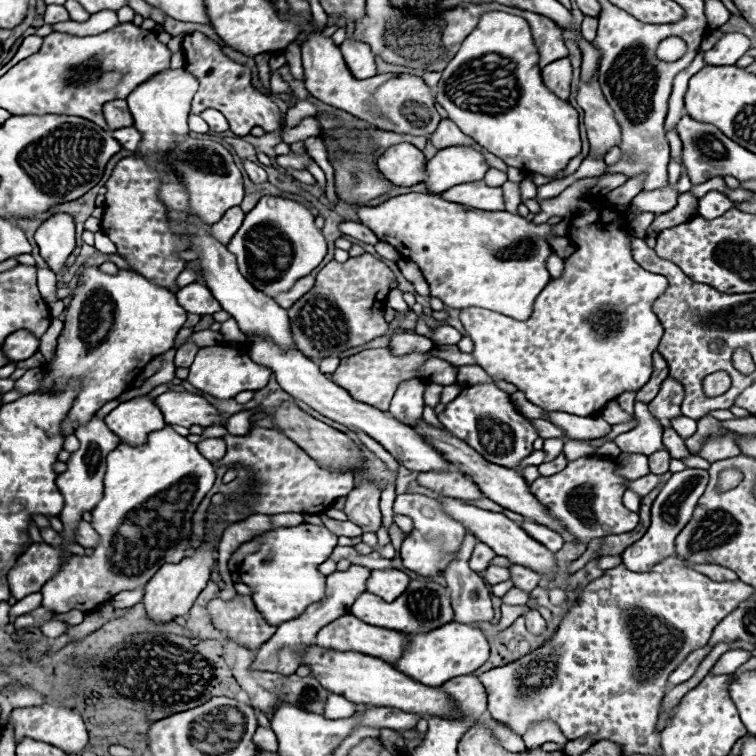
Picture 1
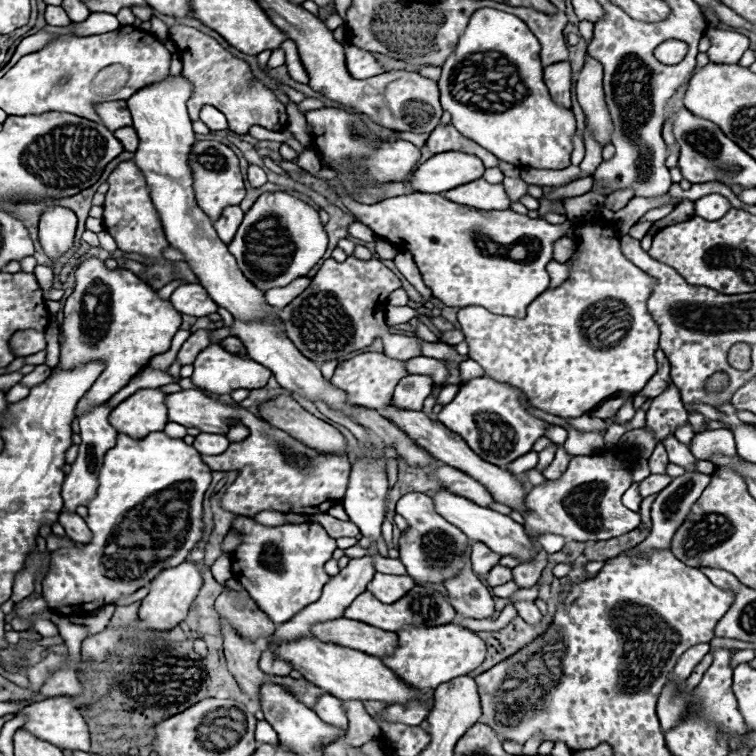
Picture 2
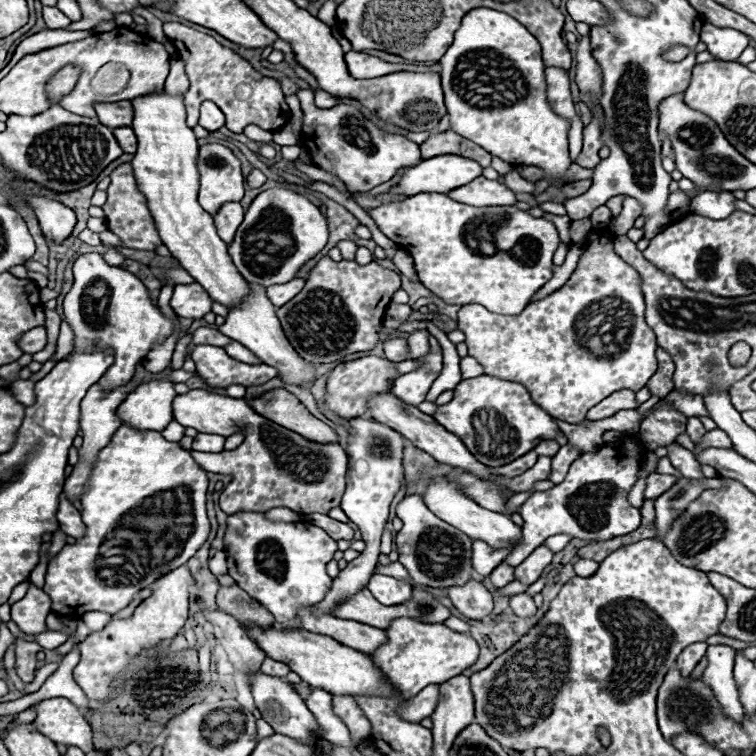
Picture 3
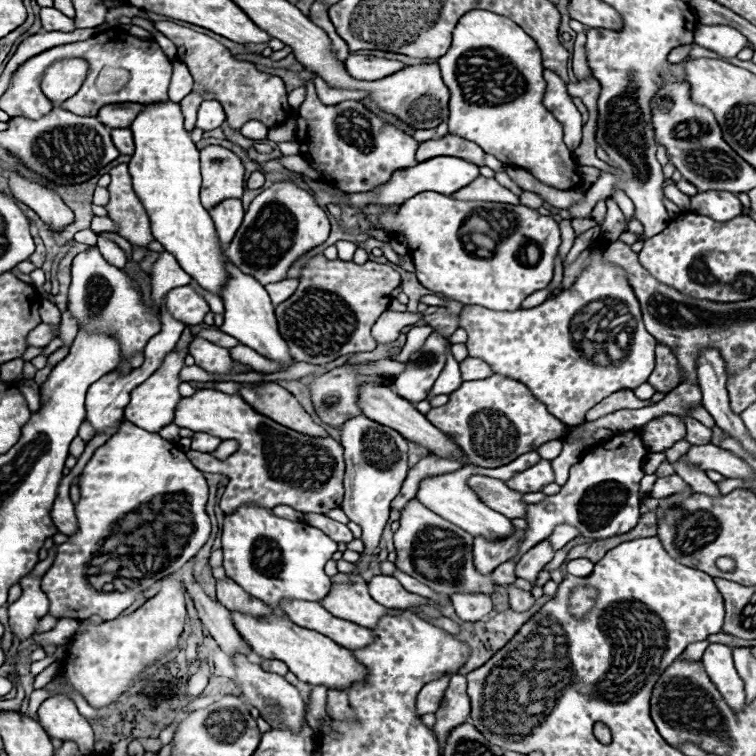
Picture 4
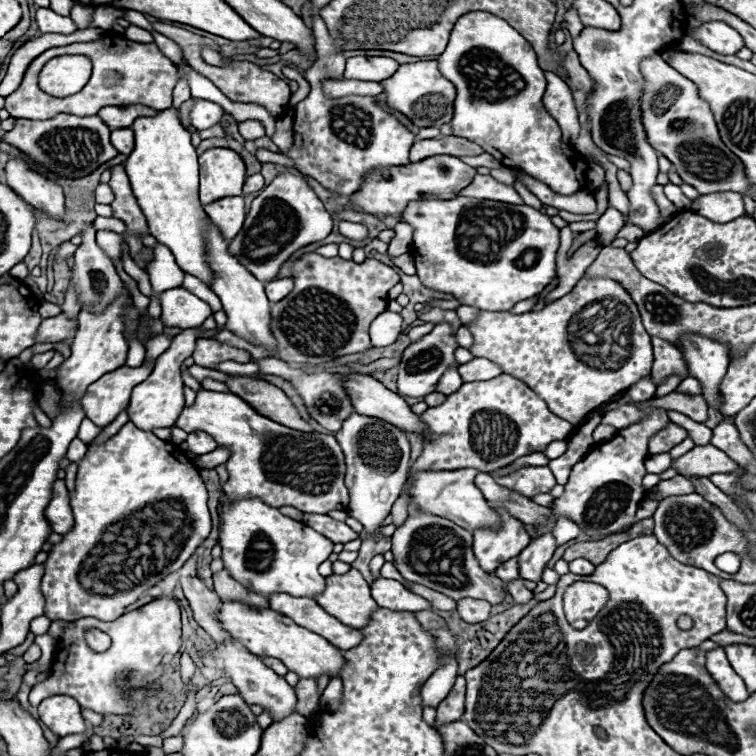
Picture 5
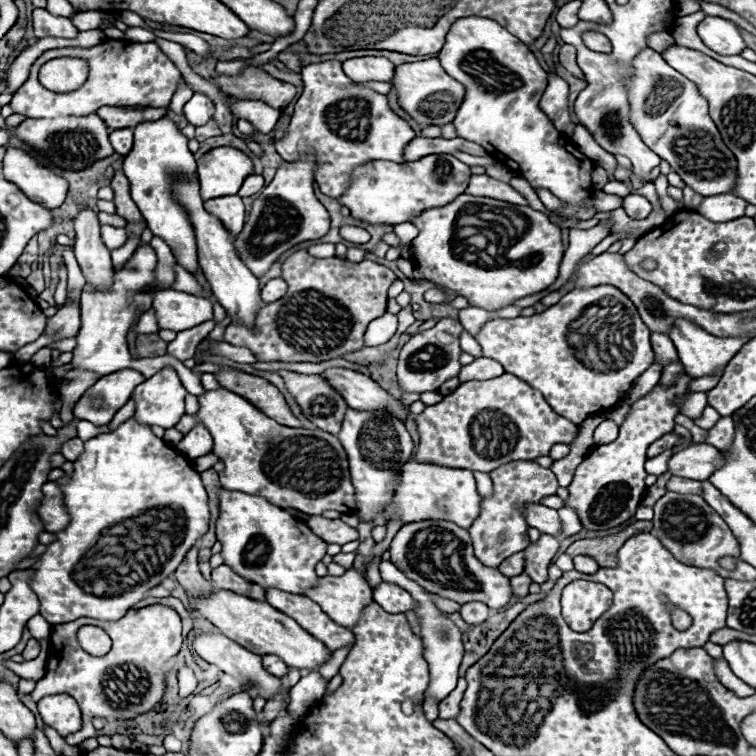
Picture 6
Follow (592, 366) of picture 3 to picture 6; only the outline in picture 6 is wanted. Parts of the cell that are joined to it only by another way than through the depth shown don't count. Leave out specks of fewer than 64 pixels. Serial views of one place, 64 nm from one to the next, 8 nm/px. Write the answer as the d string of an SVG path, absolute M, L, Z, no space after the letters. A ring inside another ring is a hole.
M616 286L576 288L568 292L558 304L546 308L540 314L488 320L480 328L476 340L482 348L482 356L500 362L504 372L514 374L532 388L540 390L552 410L574 424L584 422L594 412L602 412L618 404L634 380L654 362L650 330L640 320L636 306L632 306L628 296L622 290L616 290Z

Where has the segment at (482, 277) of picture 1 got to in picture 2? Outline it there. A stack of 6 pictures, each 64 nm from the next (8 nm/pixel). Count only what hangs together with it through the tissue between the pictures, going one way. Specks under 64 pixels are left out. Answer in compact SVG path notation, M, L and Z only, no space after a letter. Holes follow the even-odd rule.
M322 168L316 177L336 188L358 222L372 228L400 252L410 252L434 298L454 308L482 306L494 314L524 318L528 304L550 284L546 264L552 260L552 244L570 228L570 222L548 224L546 220L516 214L510 208L476 210L450 202L442 194L414 192L370 206L358 204L344 190L334 170ZM486 242L498 246L494 254L486 250Z

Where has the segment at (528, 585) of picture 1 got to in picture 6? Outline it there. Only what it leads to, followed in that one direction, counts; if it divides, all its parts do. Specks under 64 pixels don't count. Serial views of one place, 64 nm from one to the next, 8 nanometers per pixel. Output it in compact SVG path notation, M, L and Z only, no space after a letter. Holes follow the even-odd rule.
M542 534L538 542L530 544L524 550L524 572L532 578L532 582L542 584L548 580L550 560L554 558L558 546L560 546L558 538L552 538L550 534Z

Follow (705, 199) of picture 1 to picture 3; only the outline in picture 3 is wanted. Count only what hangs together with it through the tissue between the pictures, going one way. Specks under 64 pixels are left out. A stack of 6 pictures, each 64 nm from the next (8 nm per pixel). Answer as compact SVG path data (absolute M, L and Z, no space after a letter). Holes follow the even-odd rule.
M700 192L694 198L694 202L690 202L690 210L710 220L722 220L728 218L736 210L736 206L734 206L734 196L730 192Z

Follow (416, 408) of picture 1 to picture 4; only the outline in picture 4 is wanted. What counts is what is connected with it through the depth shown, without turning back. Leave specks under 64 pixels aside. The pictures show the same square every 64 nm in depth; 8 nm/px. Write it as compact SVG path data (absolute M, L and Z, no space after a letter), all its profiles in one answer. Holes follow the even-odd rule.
M432 332L424 344L424 348L406 362L406 370L394 378L394 392L404 400L418 404L426 400L430 388L440 376L446 362L446 342L440 332Z

